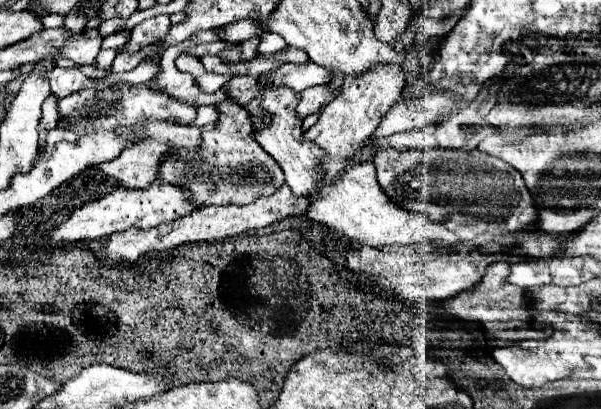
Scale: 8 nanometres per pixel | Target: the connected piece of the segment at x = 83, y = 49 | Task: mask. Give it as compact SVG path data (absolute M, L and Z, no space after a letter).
M85 30L85 36L77 36L77 40L69 40L65 44L65 52L61 52L63 58L71 58L77 64L93 64L99 50L101 50L103 36L99 30Z

